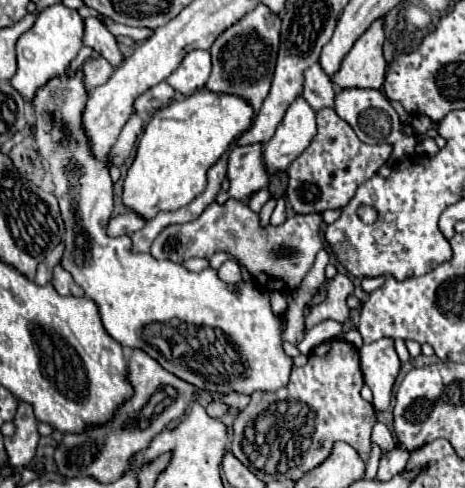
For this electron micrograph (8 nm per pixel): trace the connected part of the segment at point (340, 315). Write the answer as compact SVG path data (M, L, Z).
M337 275L333 281L325 281L325 289L327 289L327 301L321 303L321 305L313 305L305 313L307 329L311 329L317 323L327 321L327 319L343 323L349 317L347 297L353 295L353 283L349 281L349 277Z

